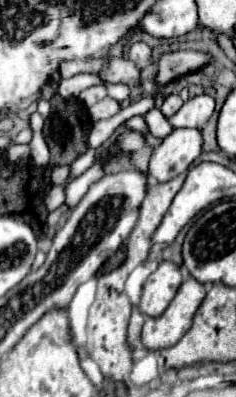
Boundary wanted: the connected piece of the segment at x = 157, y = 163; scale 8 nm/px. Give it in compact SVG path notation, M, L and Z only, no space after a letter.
M176 128L154 150L148 174L166 182L182 174L202 154L202 132L198 128Z

